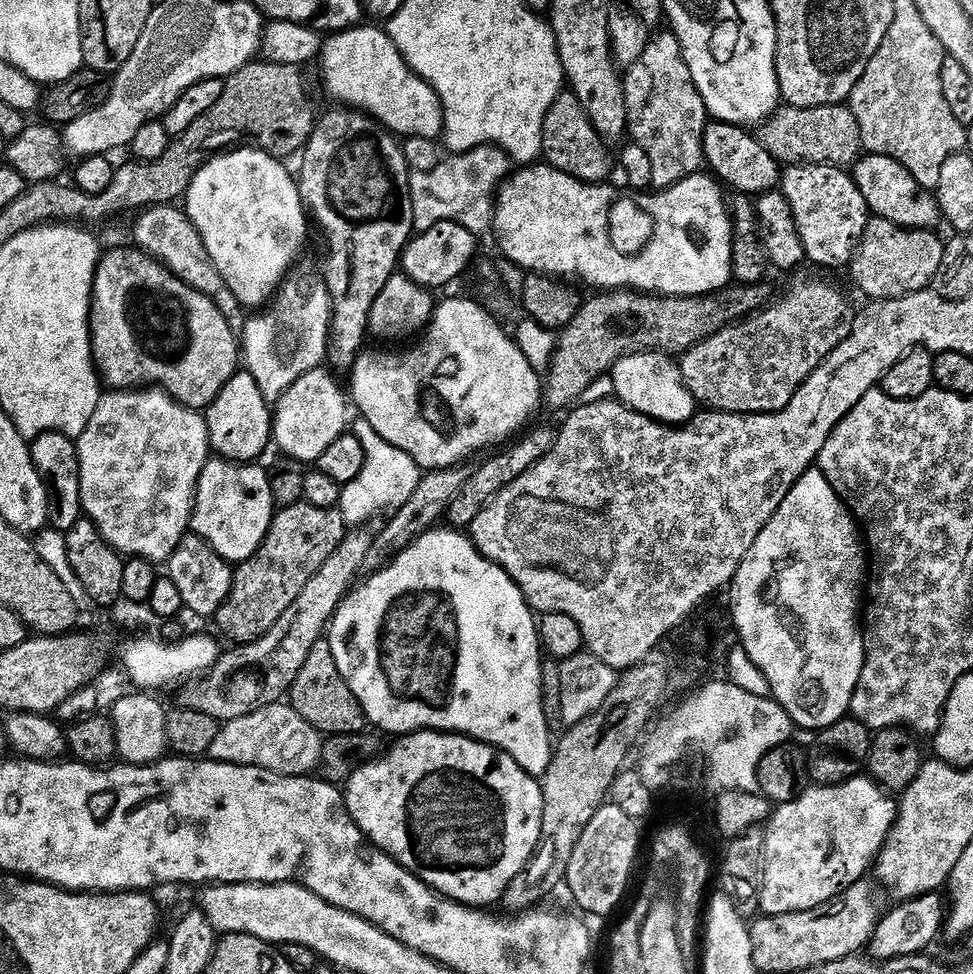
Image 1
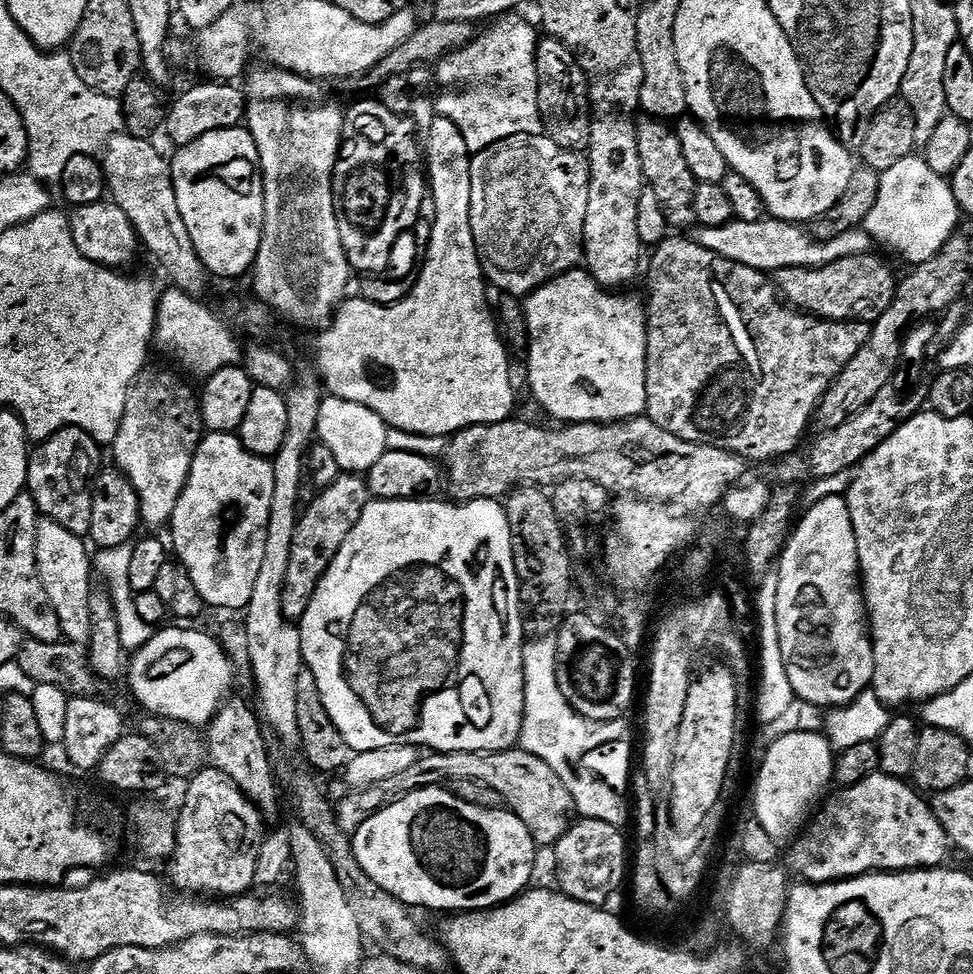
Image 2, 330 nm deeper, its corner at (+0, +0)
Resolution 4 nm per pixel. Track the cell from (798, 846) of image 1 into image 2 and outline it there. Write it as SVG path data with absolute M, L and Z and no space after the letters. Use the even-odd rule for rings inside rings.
M877 774L857 784L841 787L839 791L837 796L829 795L823 801L824 809L822 804L787 849L787 867L793 877L800 876L796 878L809 884L835 884L838 880L851 880L869 874L939 868L947 861L944 859L948 856L950 841L946 830L933 814L931 803L911 783Z

